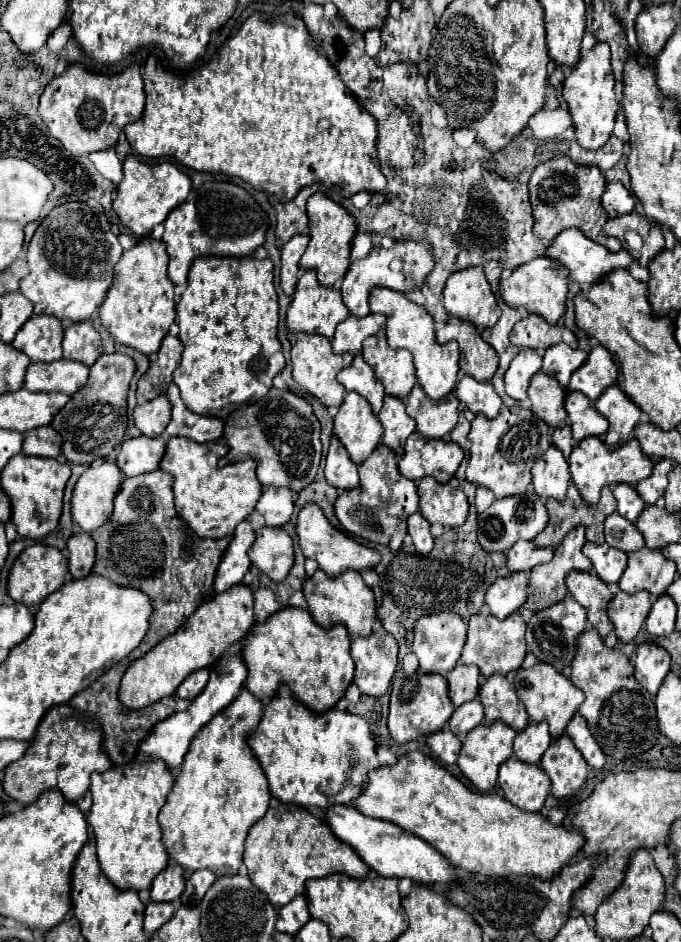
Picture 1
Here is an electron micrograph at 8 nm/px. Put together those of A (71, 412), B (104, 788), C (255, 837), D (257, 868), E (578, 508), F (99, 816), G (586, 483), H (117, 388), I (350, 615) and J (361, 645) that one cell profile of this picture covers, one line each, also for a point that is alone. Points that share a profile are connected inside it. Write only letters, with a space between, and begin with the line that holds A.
A H
B F
C D
E
G
I
J

